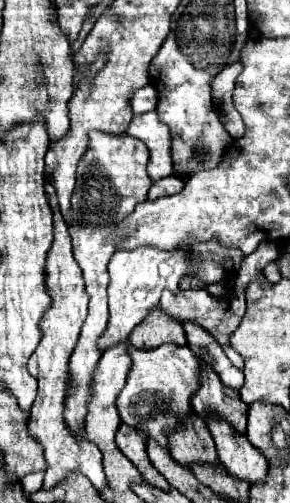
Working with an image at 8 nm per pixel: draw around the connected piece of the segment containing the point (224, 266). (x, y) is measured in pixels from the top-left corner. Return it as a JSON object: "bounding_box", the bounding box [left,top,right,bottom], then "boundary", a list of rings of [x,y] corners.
{"bounding_box":[97,240,243,350],"boundary":[[[217,240],[189,244],[181,250],[165,252],[153,246],[143,246],[139,250],[119,250],[109,260],[109,324],[105,334],[101,334],[97,346],[101,350],[115,346],[129,338],[129,332],[147,316],[147,312],[159,304],[161,292],[169,288],[173,294],[179,292],[179,280],[183,276],[197,276],[203,284],[215,284],[223,276],[235,276],[239,272],[243,254],[237,248],[221,246]]]}

